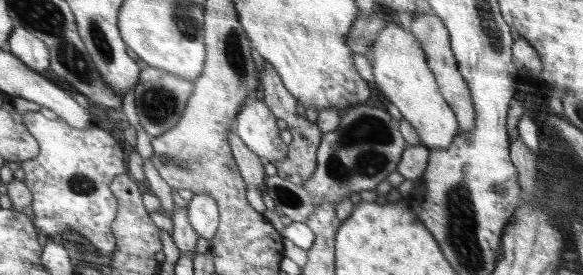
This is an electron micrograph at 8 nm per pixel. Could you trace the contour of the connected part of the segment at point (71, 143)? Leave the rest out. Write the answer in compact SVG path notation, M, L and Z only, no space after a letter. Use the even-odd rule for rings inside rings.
M42 112L17 115L40 142L42 154L23 163L26 183L34 194L34 211L39 233L60 239L67 230L74 230L88 238L103 254L113 254L119 248L114 224L121 202L112 186L118 176L129 175L127 152L123 146L100 126L77 129L65 120L51 120Z

